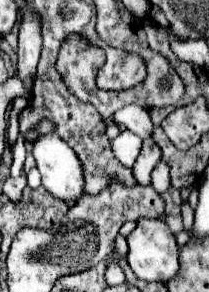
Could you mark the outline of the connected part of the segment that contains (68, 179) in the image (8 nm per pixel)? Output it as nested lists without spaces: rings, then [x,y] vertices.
[[[56,133],[42,135],[34,143],[34,159],[42,175],[42,187],[54,199],[74,205],[86,195],[82,161]]]

